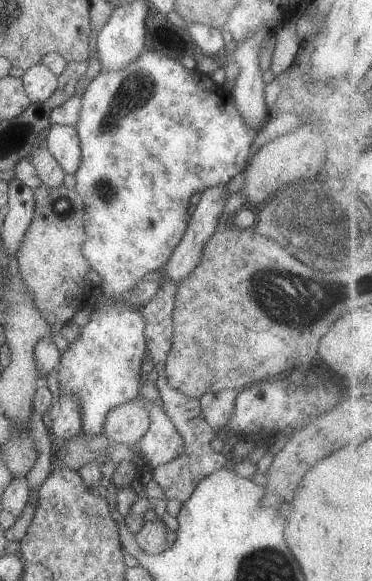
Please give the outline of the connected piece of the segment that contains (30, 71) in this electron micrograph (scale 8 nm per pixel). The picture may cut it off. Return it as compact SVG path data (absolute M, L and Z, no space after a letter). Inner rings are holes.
M38 62L24 70L21 81L26 97L31 103L37 103L44 101L54 93L57 86L57 75Z

